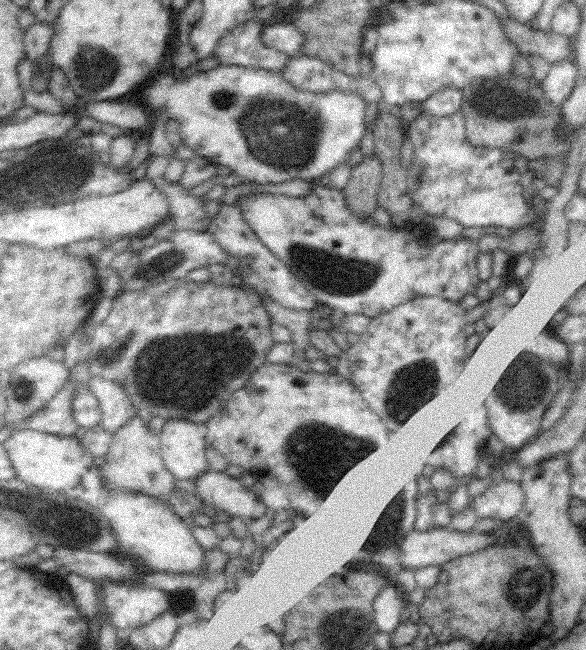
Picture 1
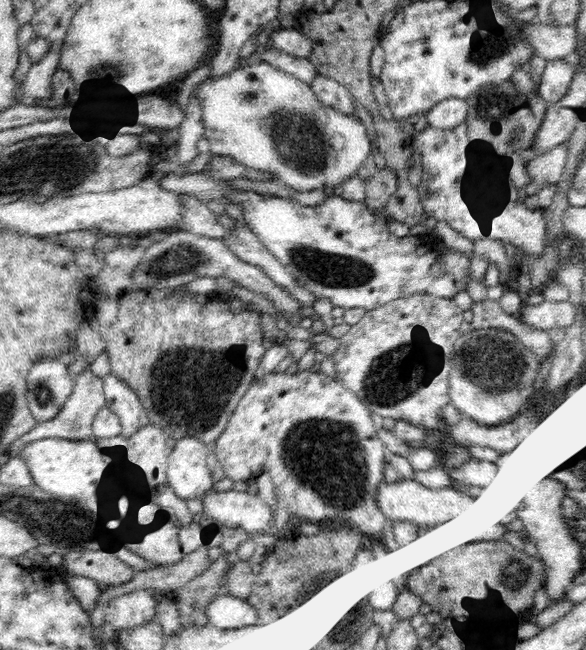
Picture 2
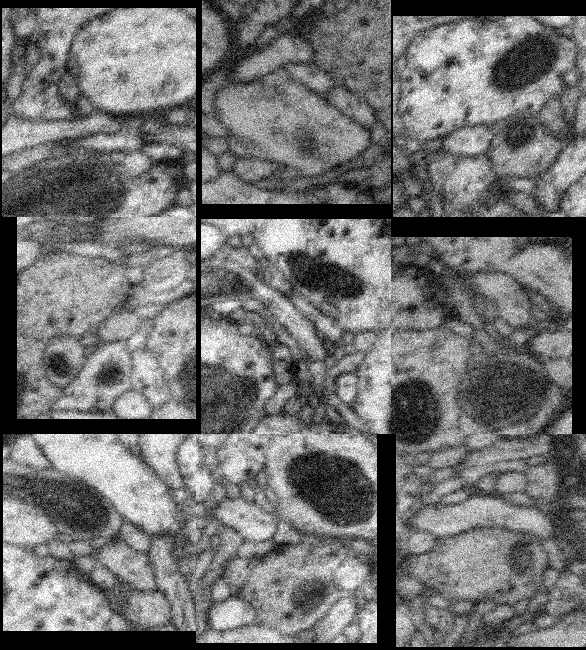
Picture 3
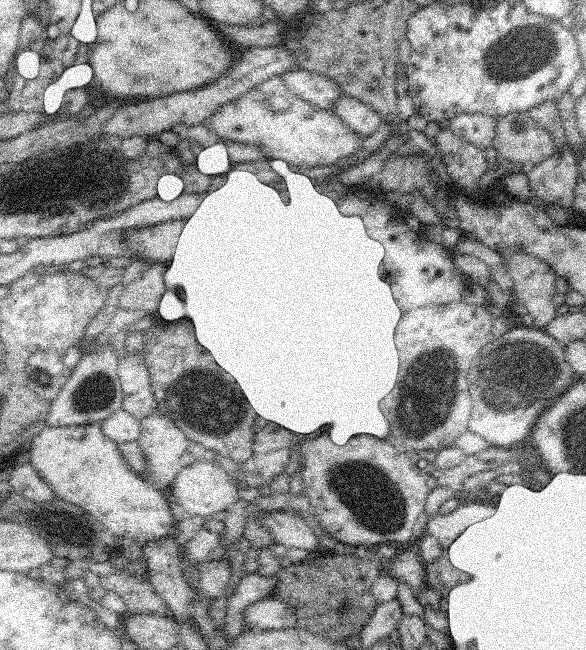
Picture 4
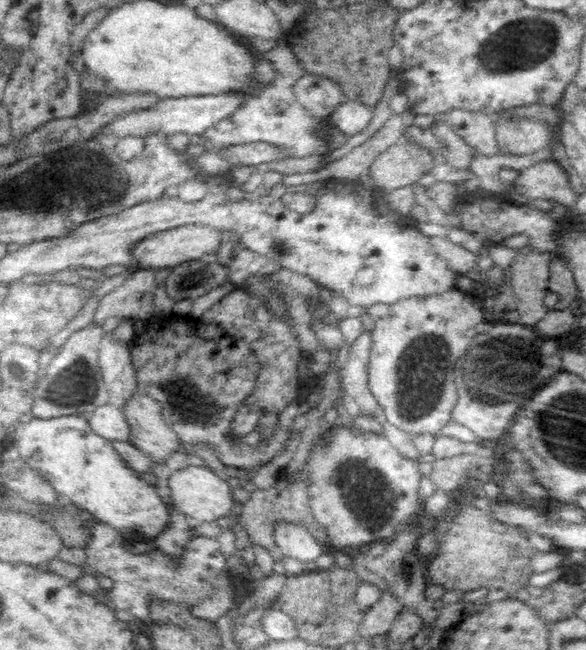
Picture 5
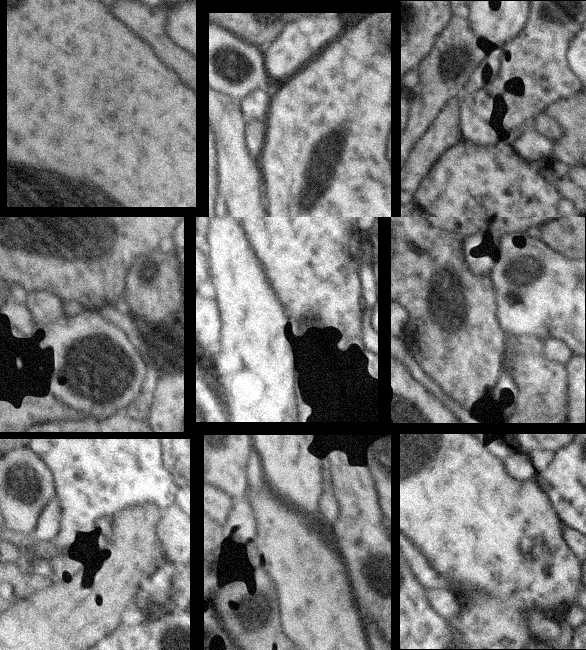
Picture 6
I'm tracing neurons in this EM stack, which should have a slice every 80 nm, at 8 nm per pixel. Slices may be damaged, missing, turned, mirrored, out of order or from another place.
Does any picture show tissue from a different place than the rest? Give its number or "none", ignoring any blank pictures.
6

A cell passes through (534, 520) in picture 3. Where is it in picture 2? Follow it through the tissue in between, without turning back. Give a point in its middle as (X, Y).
(417, 504)

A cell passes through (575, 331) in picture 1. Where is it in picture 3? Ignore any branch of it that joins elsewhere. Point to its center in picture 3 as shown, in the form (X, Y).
(550, 344)

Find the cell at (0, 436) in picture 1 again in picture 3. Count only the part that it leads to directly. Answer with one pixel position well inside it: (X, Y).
(107, 374)

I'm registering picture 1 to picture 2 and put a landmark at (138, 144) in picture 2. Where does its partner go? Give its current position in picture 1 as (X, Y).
(133, 146)

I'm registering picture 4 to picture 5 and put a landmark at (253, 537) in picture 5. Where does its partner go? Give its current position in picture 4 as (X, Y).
(252, 531)

